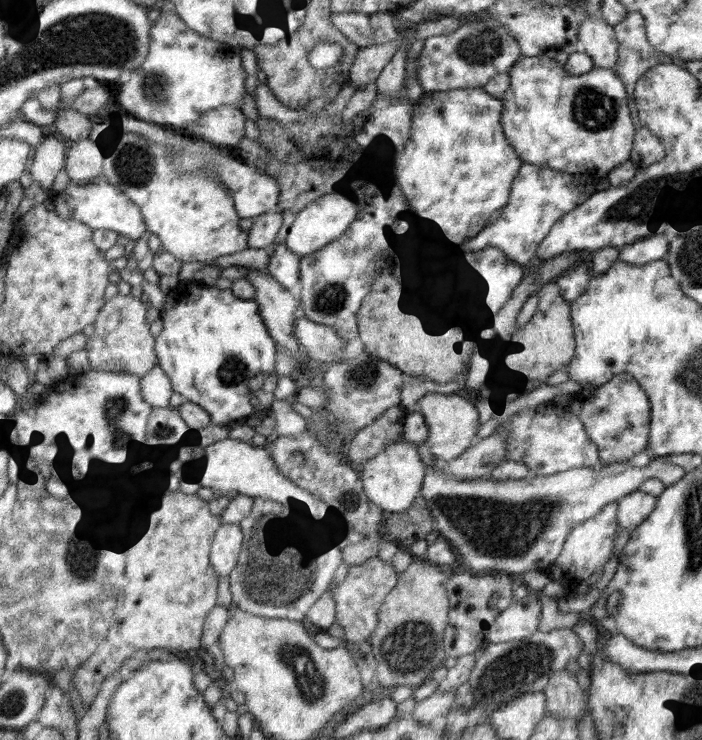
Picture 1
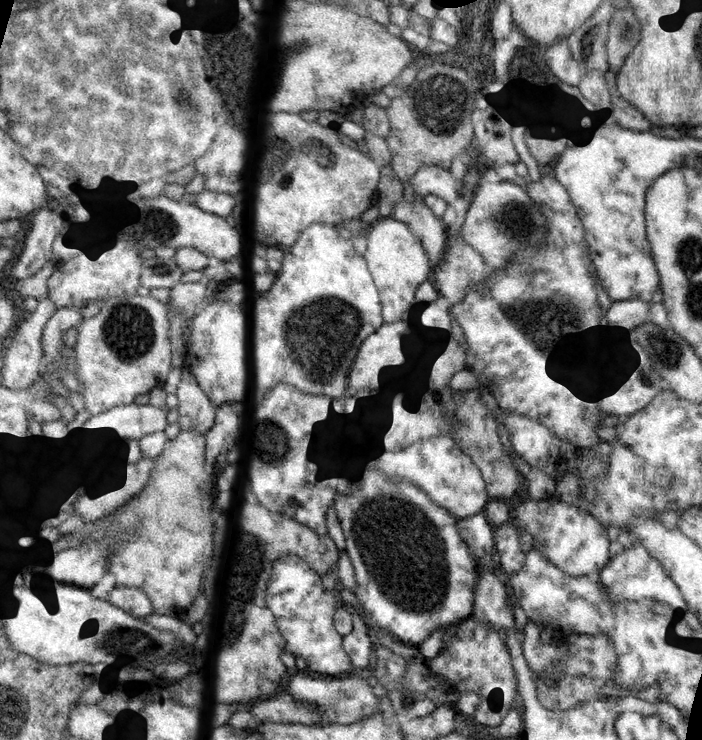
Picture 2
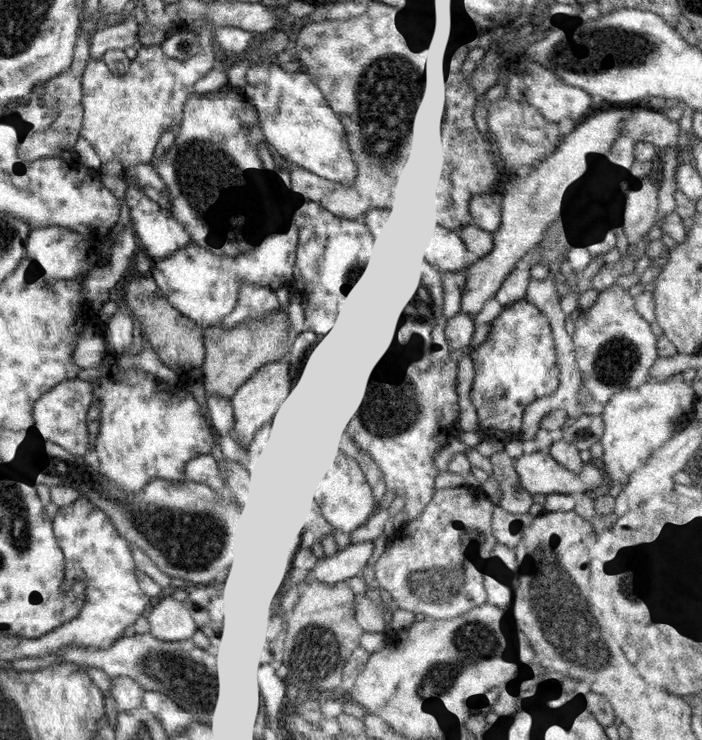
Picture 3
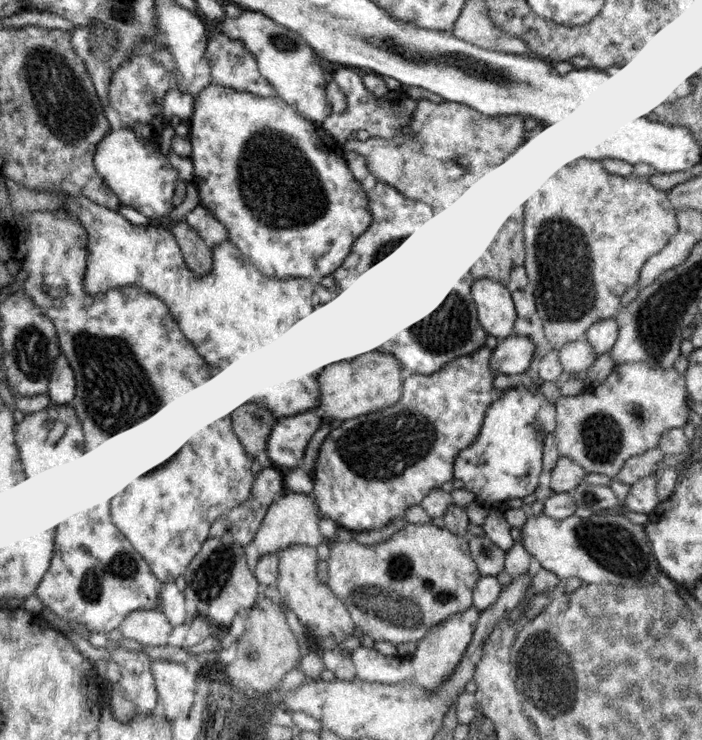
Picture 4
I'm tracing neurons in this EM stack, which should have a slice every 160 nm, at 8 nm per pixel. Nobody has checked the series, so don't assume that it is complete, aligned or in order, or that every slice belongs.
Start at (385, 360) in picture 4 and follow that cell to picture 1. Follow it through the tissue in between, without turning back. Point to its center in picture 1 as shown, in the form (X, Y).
(452, 422)

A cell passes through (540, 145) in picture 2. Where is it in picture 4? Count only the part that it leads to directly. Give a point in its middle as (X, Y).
(151, 628)

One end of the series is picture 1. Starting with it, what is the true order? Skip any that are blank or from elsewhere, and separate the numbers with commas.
1, 3, 2, 4

